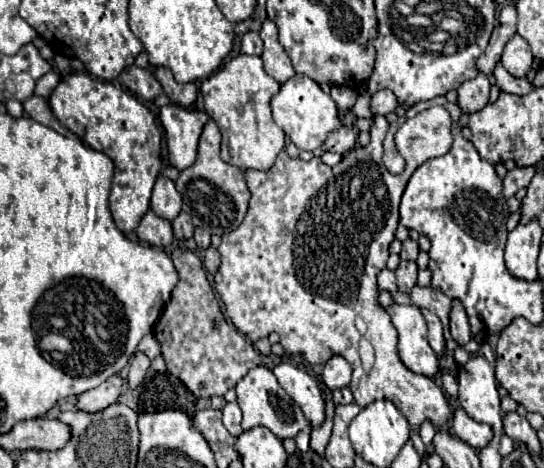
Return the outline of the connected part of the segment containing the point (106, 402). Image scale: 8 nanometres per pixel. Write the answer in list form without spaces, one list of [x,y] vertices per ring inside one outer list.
[[[112,375],[108,381],[104,381],[100,387],[90,389],[82,393],[76,401],[76,405],[86,413],[104,411],[104,407],[110,407],[118,401],[118,395],[122,391],[122,379],[118,375]]]

